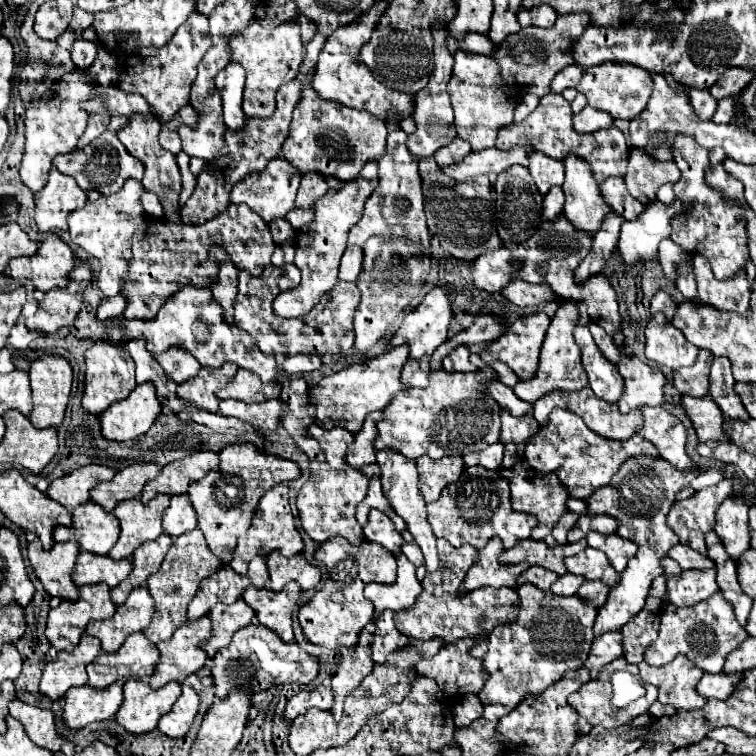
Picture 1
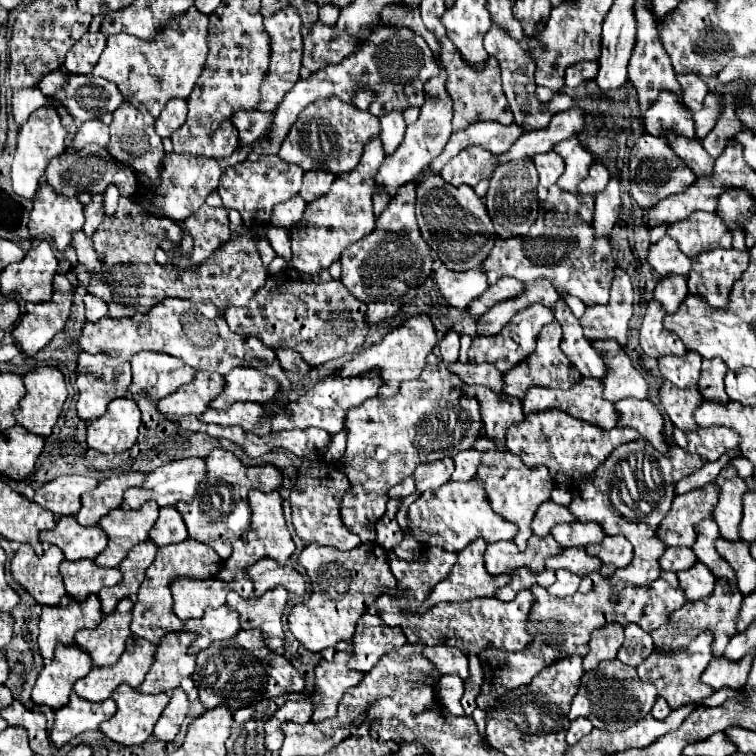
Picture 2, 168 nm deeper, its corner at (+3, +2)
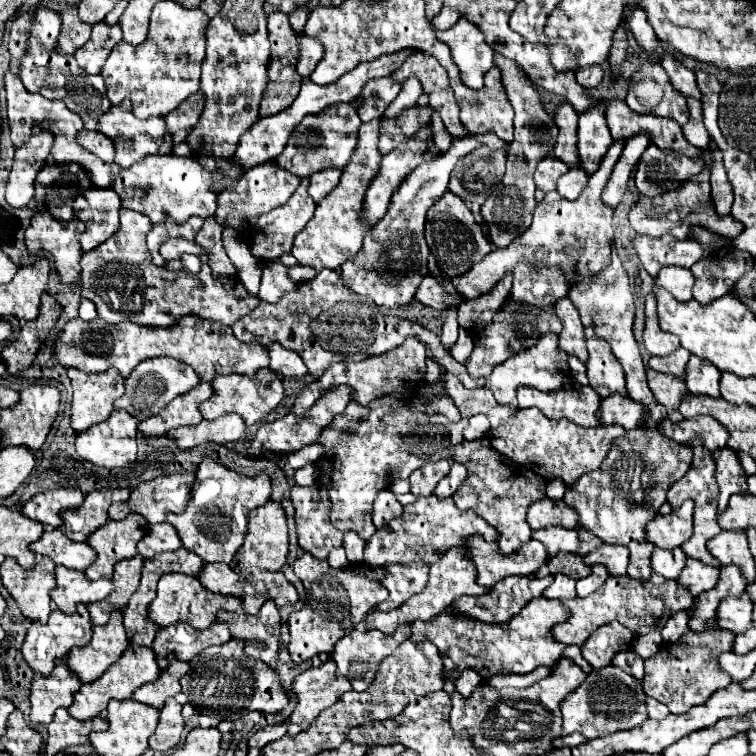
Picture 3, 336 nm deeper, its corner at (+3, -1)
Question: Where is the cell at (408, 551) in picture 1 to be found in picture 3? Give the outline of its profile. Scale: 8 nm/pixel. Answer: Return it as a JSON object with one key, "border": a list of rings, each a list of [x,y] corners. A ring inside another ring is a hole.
{"border":[[[384,490],[384,492],[380,492],[380,496],[376,498],[376,504],[374,504],[374,526],[380,530],[392,518],[402,516],[402,512],[404,512],[404,506],[394,498],[394,494],[390,490]]]}

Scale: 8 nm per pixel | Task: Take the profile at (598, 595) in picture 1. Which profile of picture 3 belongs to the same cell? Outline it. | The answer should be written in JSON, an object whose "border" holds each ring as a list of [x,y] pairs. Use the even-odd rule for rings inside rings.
{"border":[[[594,564],[594,566],[592,566],[592,574],[586,576],[586,578],[582,578],[582,580],[578,580],[578,584],[576,584],[578,596],[582,598],[582,596],[592,594],[594,590],[598,590],[598,588],[606,582],[608,576],[610,576],[610,574],[608,574],[608,570],[604,568],[604,564]]]}

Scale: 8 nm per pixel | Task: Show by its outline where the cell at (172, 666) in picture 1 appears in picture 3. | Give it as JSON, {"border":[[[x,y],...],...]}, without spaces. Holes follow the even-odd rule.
{"border":[[[170,656],[168,658],[168,668],[164,672],[160,672],[158,680],[148,682],[142,688],[138,688],[132,698],[142,702],[142,704],[162,708],[166,698],[176,696],[180,692],[180,680],[186,672],[188,672],[188,664],[180,662],[176,656]]]}

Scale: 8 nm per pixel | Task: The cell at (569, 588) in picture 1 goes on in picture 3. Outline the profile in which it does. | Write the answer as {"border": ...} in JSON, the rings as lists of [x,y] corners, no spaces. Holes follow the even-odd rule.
{"border":[[[556,574],[554,582],[544,590],[546,598],[574,598],[576,596],[576,580],[566,574]]]}

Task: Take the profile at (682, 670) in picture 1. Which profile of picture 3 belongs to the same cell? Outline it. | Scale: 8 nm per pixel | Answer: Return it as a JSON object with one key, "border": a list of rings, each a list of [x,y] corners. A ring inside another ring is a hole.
{"border":[[[728,630],[712,632],[688,632],[674,644],[662,644],[660,650],[644,662],[646,674],[642,678],[644,692],[650,698],[666,704],[672,714],[687,712],[692,706],[704,704],[718,688],[728,686],[732,680],[720,674],[716,668],[716,658],[732,648],[734,634]]]}

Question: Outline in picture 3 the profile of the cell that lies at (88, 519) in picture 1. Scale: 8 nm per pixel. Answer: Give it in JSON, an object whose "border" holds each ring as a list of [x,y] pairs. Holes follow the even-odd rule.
{"border":[[[62,528],[44,532],[34,544],[30,544],[30,548],[32,552],[50,556],[56,564],[74,570],[86,570],[96,560],[96,550],[92,550],[92,546],[70,540]]]}

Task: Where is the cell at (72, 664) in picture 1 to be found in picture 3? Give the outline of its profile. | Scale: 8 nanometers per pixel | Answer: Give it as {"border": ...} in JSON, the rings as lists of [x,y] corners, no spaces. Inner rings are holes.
{"border":[[[56,660],[56,668],[50,676],[36,674],[30,688],[30,720],[34,724],[48,724],[54,718],[56,708],[68,708],[72,704],[74,692],[82,686],[76,672],[72,672],[64,660]]]}

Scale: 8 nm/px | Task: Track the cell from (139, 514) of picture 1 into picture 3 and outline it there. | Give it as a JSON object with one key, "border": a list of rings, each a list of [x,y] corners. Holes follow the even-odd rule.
{"border":[[[128,514],[124,520],[110,520],[90,534],[88,544],[96,550],[98,558],[86,568],[88,580],[112,578],[112,568],[124,558],[138,554],[136,544],[144,538],[148,522],[140,514]]]}

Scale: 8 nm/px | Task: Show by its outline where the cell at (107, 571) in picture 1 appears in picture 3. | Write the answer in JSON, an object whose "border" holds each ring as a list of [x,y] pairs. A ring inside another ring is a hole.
{"border":[[[56,566],[56,590],[52,592],[52,602],[66,614],[76,612],[76,604],[98,602],[110,596],[114,584],[112,580],[88,580],[84,572]]]}

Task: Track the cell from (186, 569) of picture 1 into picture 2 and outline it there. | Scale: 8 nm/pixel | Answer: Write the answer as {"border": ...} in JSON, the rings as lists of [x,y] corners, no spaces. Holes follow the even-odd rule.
{"border":[[[186,539],[186,541],[176,543],[176,545],[160,547],[154,563],[146,569],[144,583],[140,585],[140,591],[136,595],[134,609],[132,609],[130,631],[134,635],[138,635],[138,637],[144,637],[152,645],[158,645],[166,633],[180,631],[182,629],[182,621],[172,613],[170,581],[174,577],[178,577],[178,575],[186,575],[186,577],[192,577],[192,579],[210,579],[210,577],[214,577],[220,571],[220,567],[222,567],[222,561],[216,555],[216,551],[212,551],[208,545],[204,545],[200,541]]]}

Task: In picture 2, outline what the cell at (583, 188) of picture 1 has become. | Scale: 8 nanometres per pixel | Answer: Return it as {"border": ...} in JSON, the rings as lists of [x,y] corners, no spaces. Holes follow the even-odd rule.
{"border":[[[578,139],[560,141],[560,145],[554,145],[552,149],[554,149],[554,153],[560,153],[560,157],[566,163],[566,171],[558,179],[558,185],[564,191],[576,193],[576,187],[588,175],[588,169],[594,163],[594,157],[580,145]]]}

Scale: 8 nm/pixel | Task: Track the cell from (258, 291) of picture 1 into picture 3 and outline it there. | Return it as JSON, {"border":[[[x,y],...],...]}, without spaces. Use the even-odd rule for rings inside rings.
{"border":[[[324,270],[308,282],[300,282],[296,286],[296,290],[286,292],[280,302],[276,302],[276,304],[260,302],[248,316],[240,318],[240,322],[236,322],[232,326],[232,330],[234,330],[236,338],[242,342],[258,342],[266,348],[268,348],[268,344],[278,342],[284,348],[294,350],[296,354],[300,354],[300,358],[304,360],[304,364],[308,366],[312,376],[322,376],[324,370],[334,362],[344,362],[344,360],[358,362],[368,356],[384,354],[384,352],[396,348],[396,344],[400,344],[400,340],[404,340],[408,336],[416,336],[416,338],[424,340],[424,344],[428,344],[434,360],[438,360],[438,364],[442,368],[446,368],[446,372],[454,374],[466,388],[484,386],[482,378],[472,380],[466,372],[466,366],[456,362],[448,352],[444,352],[444,348],[440,346],[440,338],[436,334],[422,330],[420,324],[414,324],[410,320],[384,316],[378,312],[376,304],[370,298],[360,298],[360,296],[354,296],[352,292],[342,294],[342,290],[346,290],[346,288],[344,288],[340,276],[334,270]],[[312,288],[326,288],[326,294],[320,294],[318,298],[314,298]]]}

